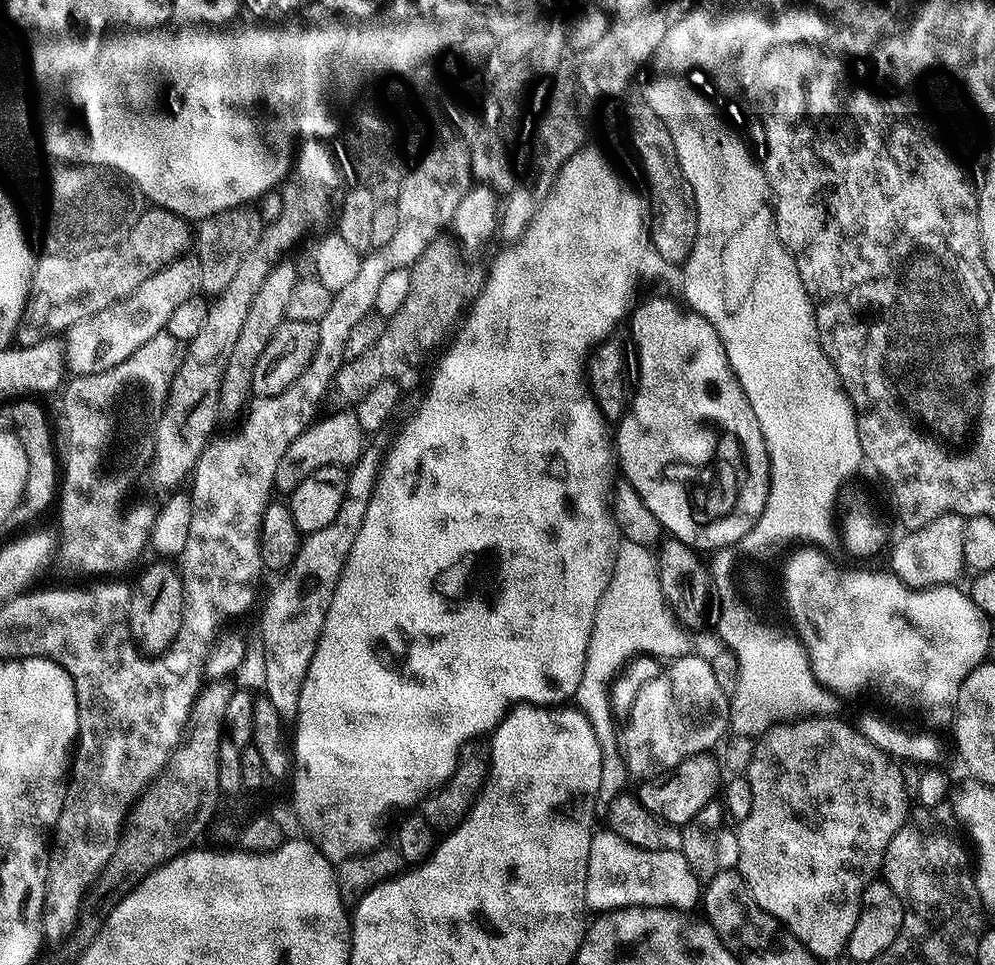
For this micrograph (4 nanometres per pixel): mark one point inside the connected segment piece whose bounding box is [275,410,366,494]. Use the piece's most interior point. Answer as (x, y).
(336, 439)

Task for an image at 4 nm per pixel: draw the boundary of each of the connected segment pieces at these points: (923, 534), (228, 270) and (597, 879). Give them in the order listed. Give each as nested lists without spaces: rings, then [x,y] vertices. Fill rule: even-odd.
[[[947,512],[934,518],[926,526],[905,531],[904,537],[893,543],[890,571],[911,588],[937,588],[943,584],[955,585],[960,575],[965,575],[962,558],[962,534],[965,517]]]
[[[252,206],[231,208],[199,221],[194,232],[194,255],[200,267],[199,291],[215,294],[226,290],[228,283],[234,279],[238,266],[242,266],[246,254],[258,246],[258,238],[264,233],[265,227],[264,221]]]
[[[611,830],[593,831],[590,842],[590,858],[586,870],[586,894],[584,903],[593,913],[611,912],[613,908],[675,908],[692,910],[702,900],[702,881],[690,870],[690,862],[681,852],[639,848]]]

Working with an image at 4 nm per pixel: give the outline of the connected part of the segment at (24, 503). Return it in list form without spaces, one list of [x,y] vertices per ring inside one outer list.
[[[20,398],[8,408],[8,420],[13,424],[14,435],[20,439],[22,450],[26,450],[26,486],[20,505],[10,514],[7,527],[20,528],[23,524],[31,522],[35,516],[40,516],[48,507],[53,507],[58,496],[58,452],[52,445],[52,428],[48,425],[48,416],[40,404],[35,404],[35,399]]]

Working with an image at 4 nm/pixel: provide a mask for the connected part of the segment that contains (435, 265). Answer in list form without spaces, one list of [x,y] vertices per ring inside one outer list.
[[[444,234],[437,236],[412,263],[410,294],[406,303],[398,309],[398,314],[387,317],[378,342],[374,342],[370,350],[358,354],[358,358],[345,360],[338,370],[332,388],[337,398],[344,403],[341,405],[355,406],[362,398],[366,398],[366,394],[370,394],[370,390],[374,390],[374,386],[378,386],[378,382],[399,381],[400,376],[406,375],[411,368],[418,367],[436,347],[439,349],[461,319],[470,300],[468,272],[464,269],[465,253],[455,239],[447,240],[446,237]]]

